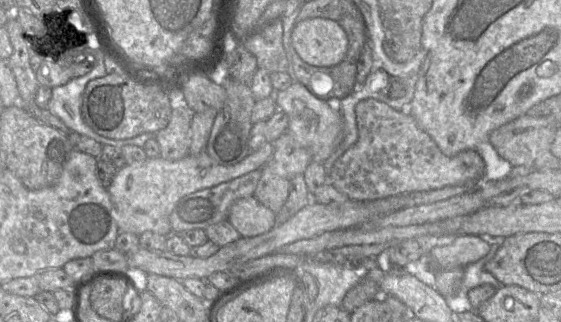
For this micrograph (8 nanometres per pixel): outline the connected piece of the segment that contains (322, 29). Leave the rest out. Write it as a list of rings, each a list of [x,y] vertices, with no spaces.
[[[316,17],[295,24],[291,45],[309,65],[331,67],[343,61],[348,50],[348,37],[337,21]]]

